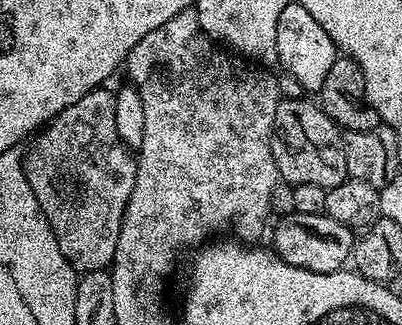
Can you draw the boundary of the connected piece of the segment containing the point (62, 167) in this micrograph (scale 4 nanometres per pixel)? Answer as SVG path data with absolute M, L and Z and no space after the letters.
M100 88L89 92L85 96L81 96L81 100L77 100L77 104L69 104L69 108L65 108L65 112L61 112L58 116L51 119L46 126L42 127L34 135L30 146L31 151L28 154L24 153L22 155L25 180L29 180L29 188L33 188L33 192L37 195L37 204L41 204L45 216L49 220L49 224L53 228L53 236L57 236L57 244L61 248L61 252L71 261L71 265L75 267L76 271L107 270L115 255L117 240L119 239L119 229L123 223L123 213L127 207L127 201L135 187L135 164L137 161L136 155L123 143L123 138L117 136L114 93L110 89L107 91L107 88Z

